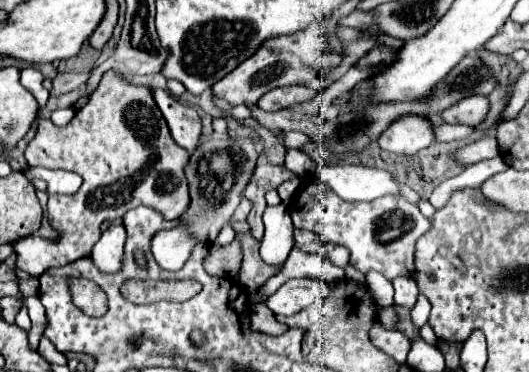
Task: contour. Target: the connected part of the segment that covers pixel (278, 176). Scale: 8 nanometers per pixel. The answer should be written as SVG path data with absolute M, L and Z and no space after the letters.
M266 161L258 163L258 167L256 167L256 171L254 171L254 175L252 175L250 183L248 183L248 189L244 191L244 197L248 197L250 203L252 203L248 223L250 223L254 239L262 241L262 233L264 233L262 211L264 211L264 195L266 195L266 191L276 189L280 183L290 181L294 177L300 177L300 175L288 171L284 165L270 165Z

